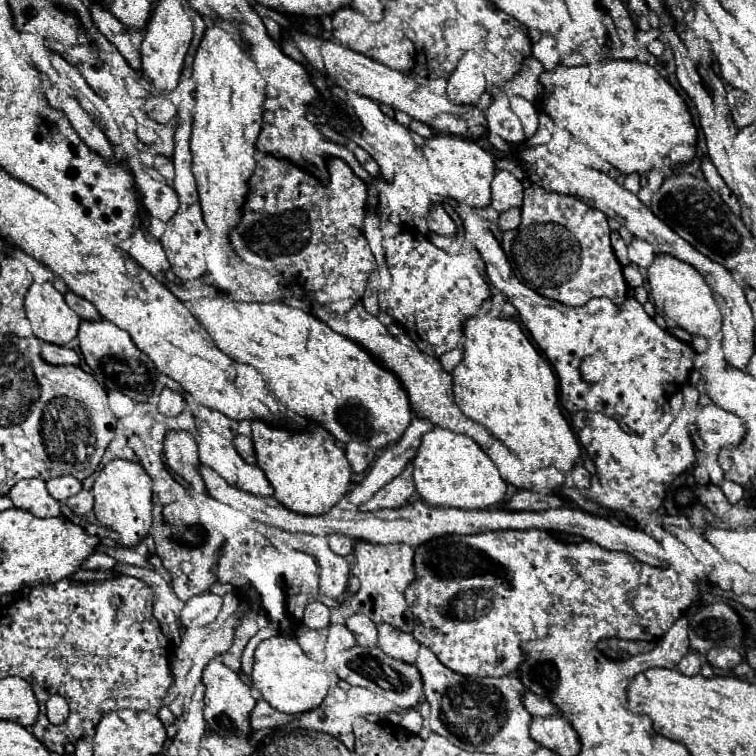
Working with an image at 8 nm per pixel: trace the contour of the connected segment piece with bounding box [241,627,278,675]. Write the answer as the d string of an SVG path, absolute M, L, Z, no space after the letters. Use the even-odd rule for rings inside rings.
M266 627L260 630L253 638L250 639L245 647L241 658L241 670L243 673L250 675L254 664L254 652L258 644L271 636L278 634L278 629Z

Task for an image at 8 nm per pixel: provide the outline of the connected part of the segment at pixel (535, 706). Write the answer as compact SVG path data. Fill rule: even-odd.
M525 692L523 696L523 706L527 708L527 712L531 716L551 716L557 712L557 708L553 706L553 702L545 696L537 696L533 692Z

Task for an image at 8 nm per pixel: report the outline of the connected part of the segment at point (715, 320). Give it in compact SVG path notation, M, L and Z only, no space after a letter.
M657 252L655 260L647 268L647 280L649 280L649 288L651 288L649 290L651 300L677 326L685 328L689 334L697 334L703 338L713 338L721 330L723 316L717 308L717 302L713 298L709 284L705 282L705 278L701 276L701 272L695 266L691 266L671 254Z

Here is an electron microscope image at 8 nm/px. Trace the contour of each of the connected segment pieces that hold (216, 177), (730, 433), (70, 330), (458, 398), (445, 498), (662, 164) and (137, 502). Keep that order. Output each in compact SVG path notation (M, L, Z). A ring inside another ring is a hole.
M213 24L205 30L193 62L193 80L195 80L195 106L191 114L191 152L193 152L193 176L197 180L199 202L203 210L203 220L209 228L209 246L207 246L207 282L219 290L231 288L231 256L233 248L229 244L229 230L239 222L239 208L247 194L247 180L255 170L255 140L261 132L261 112L265 102L265 80L257 72L251 52L241 40L235 40L219 24Z
M713 402L697 410L695 426L706 447L715 452L718 450L718 453L721 448L737 446L745 436L743 420L731 412L727 414Z
M51 282L31 284L25 296L25 312L33 324L33 334L39 340L65 346L77 336L79 314L73 312L63 296L53 288Z
M469 318L463 322L465 342L463 342L463 362L453 370L453 400L459 410L489 428L489 432L499 438L511 452L517 454L527 470L539 470L543 466L555 466L563 472L571 470L581 456L581 445L571 424L561 414L557 402L557 378L551 364L539 354L533 340L521 330L519 322L511 318Z
M431 428L411 460L413 480L423 500L433 506L453 508L489 508L503 500L507 484L501 480L497 466L479 448L475 440L447 428Z
M609 60L609 68L603 70L603 80L599 84L589 82L591 72L587 66L557 66L541 74L541 86L545 88L541 100L541 112L549 114L555 120L561 120L563 126L605 162L615 166L621 174L647 174L649 170L674 168L690 163L696 155L698 132L693 124L688 106L679 96L679 92L665 80L661 74L637 60Z
M115 458L111 460L95 478L91 494L95 496L95 518L109 530L119 534L121 546L137 546L151 530L153 516L151 516L151 492L153 480L147 476L145 468L139 462L129 462Z

